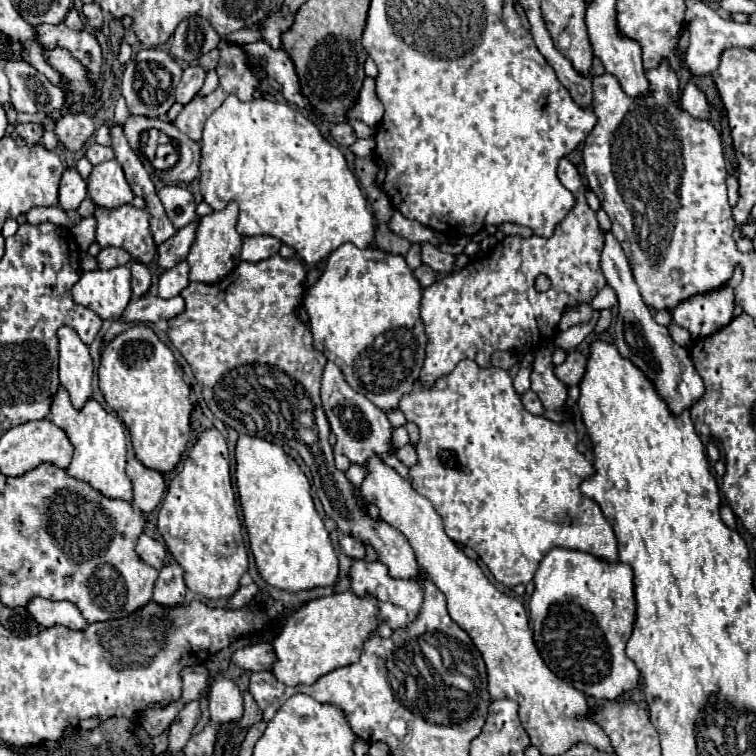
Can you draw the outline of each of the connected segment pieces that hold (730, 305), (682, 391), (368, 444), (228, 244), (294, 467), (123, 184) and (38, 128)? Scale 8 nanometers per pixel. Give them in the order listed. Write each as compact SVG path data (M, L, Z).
M734 272L734 278L726 288L710 292L706 296L694 296L678 304L672 310L672 320L690 332L692 340L708 338L730 324L734 310L734 286L742 280L740 272Z
M612 232L606 234L600 266L602 266L602 272L608 280L608 284L618 294L618 316L616 316L616 326L614 326L614 344L616 344L618 352L626 360L630 360L636 368L640 368L646 374L646 378L650 378L656 394L668 404L668 410L674 416L680 416L684 410L690 410L698 400L702 400L702 396L706 392L704 382L690 360L688 350L670 338L666 326L660 326L654 322L650 308L642 302L640 290L634 282L628 260L626 260L620 244L614 240Z
M330 362L326 364L324 376L322 376L322 404L324 404L324 412L330 422L330 428L338 440L336 452L344 454L356 466L366 464L366 460L372 456L388 454L388 450L392 448L392 434L394 434L394 426L390 424L388 416L380 408L370 404L366 396L354 392L342 380L340 368Z
M230 202L222 212L212 212L210 216L200 218L200 226L196 232L196 240L190 248L190 254L186 258L190 266L190 282L202 282L202 284L216 284L224 280L232 268L240 262L240 248L242 248L242 236L236 232L238 224L238 204Z
M240 436L236 444L236 484L250 550L262 580L292 594L334 586L340 570L338 556L324 520L314 508L310 482L300 466L280 446L254 436Z
M116 160L102 162L92 168L88 182L88 196L100 208L120 208L128 204L134 194L124 178L124 172Z
M20 122L20 124L14 124L14 128L16 128L18 136L26 140L26 144L28 144L28 146L40 144L40 138L42 138L42 135L44 134L42 124L34 124L34 122L28 122L28 124Z

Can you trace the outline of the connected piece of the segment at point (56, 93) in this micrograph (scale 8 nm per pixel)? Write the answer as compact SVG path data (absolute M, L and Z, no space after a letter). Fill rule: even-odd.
M6 60L4 72L10 80L10 98L18 112L34 114L46 108L52 114L64 104L64 88L54 86L26 60Z

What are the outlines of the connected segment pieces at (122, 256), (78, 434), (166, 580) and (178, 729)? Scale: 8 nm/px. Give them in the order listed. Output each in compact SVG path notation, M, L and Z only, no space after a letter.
M108 246L108 248L102 248L102 250L98 252L96 260L98 260L98 266L100 266L102 270L110 270L110 268L128 264L128 262L130 262L130 256L128 256L128 252L122 252L122 248Z
M60 388L54 396L50 420L60 426L74 446L74 458L68 466L68 476L90 484L94 490L112 500L126 500L132 504L132 484L124 472L126 466L126 434L124 424L116 414L106 412L96 400L88 400L82 410L74 410L68 392Z
M178 564L164 566L160 570L158 582L154 586L154 602L160 606L182 606L186 598L186 584L182 578L182 568Z
M198 700L186 704L186 708L176 716L176 720L170 724L168 732L168 750L172 752L178 752L186 746L186 742L190 740L192 736L192 730L196 726L196 720L200 718L200 708L198 708Z

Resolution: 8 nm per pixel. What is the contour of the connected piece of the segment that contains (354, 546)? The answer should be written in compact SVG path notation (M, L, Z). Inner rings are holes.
M342 536L340 538L340 546L342 546L342 552L346 554L346 556L350 556L350 558L364 558L366 556L366 548L364 548L364 544L360 542L360 540L356 540L356 538L352 538L352 536Z

